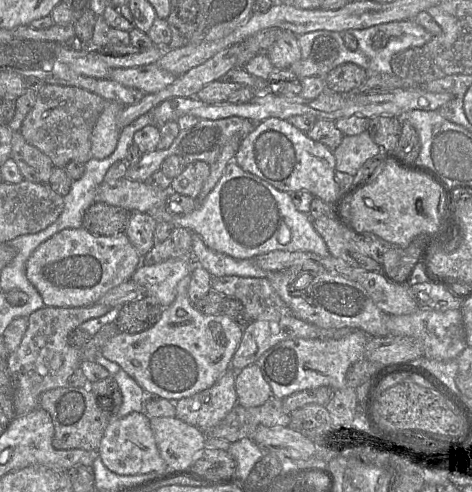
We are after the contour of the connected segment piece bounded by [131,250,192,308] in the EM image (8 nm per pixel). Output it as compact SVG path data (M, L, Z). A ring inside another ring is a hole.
M192 250L191 255L181 258L169 259L154 265L141 264L131 276L131 280L146 289L146 297L155 299L161 307L165 308L174 302L179 281L191 273Z

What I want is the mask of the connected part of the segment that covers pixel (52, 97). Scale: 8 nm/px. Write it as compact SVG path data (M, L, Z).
M45 84L37 93L35 105L25 116L19 132L26 142L47 155L54 167L64 168L69 162L85 164L91 157L91 134L106 100L88 90L67 85Z

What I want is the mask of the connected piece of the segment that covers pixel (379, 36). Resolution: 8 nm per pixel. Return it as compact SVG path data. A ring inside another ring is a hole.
M413 20L393 21L374 25L365 29L349 29L347 32L357 39L358 49L355 51L348 49L344 43L341 32L330 32L329 36L334 38L338 43L339 52L335 61L326 68L324 73L318 76L324 81L330 70L346 62L352 62L368 70L368 76L369 73L393 73L390 61L395 54L408 48L423 46L432 38L432 35L425 28L415 23Z

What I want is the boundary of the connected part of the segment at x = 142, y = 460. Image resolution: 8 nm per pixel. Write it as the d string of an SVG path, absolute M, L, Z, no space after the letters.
M132 412L123 418L111 416L97 453L105 467L118 475L160 474L168 469L158 451L150 418L144 412Z

